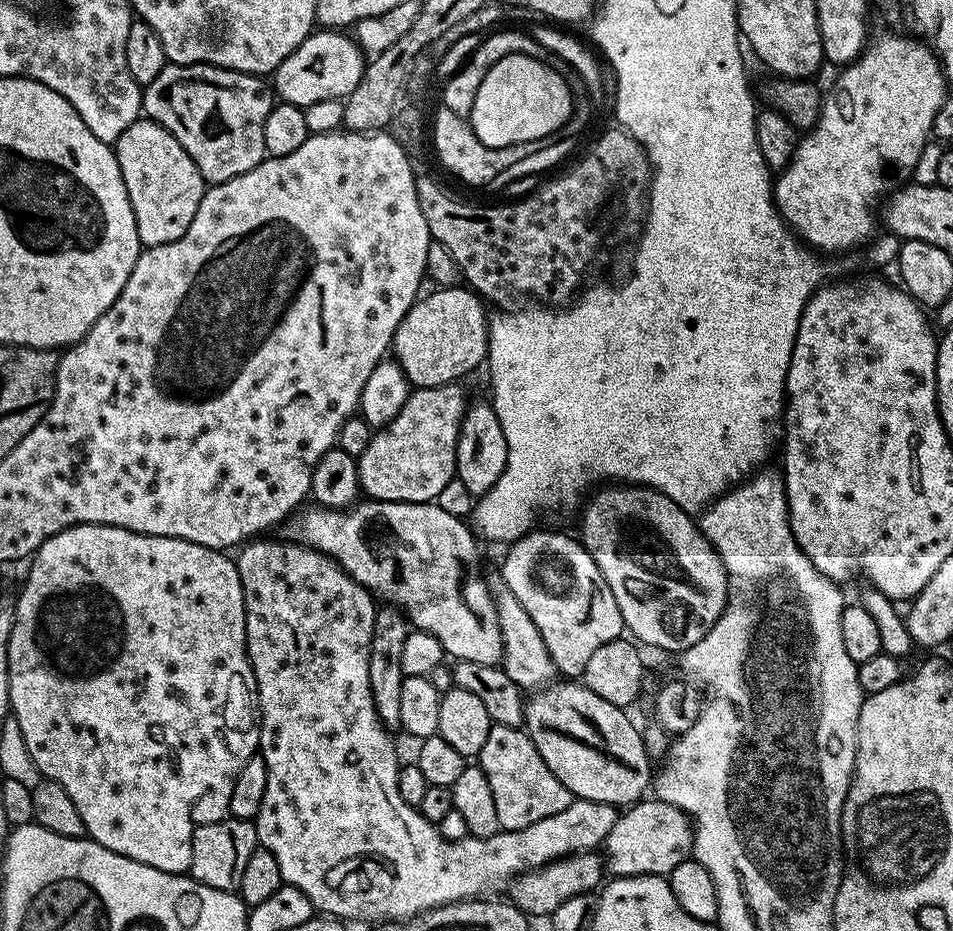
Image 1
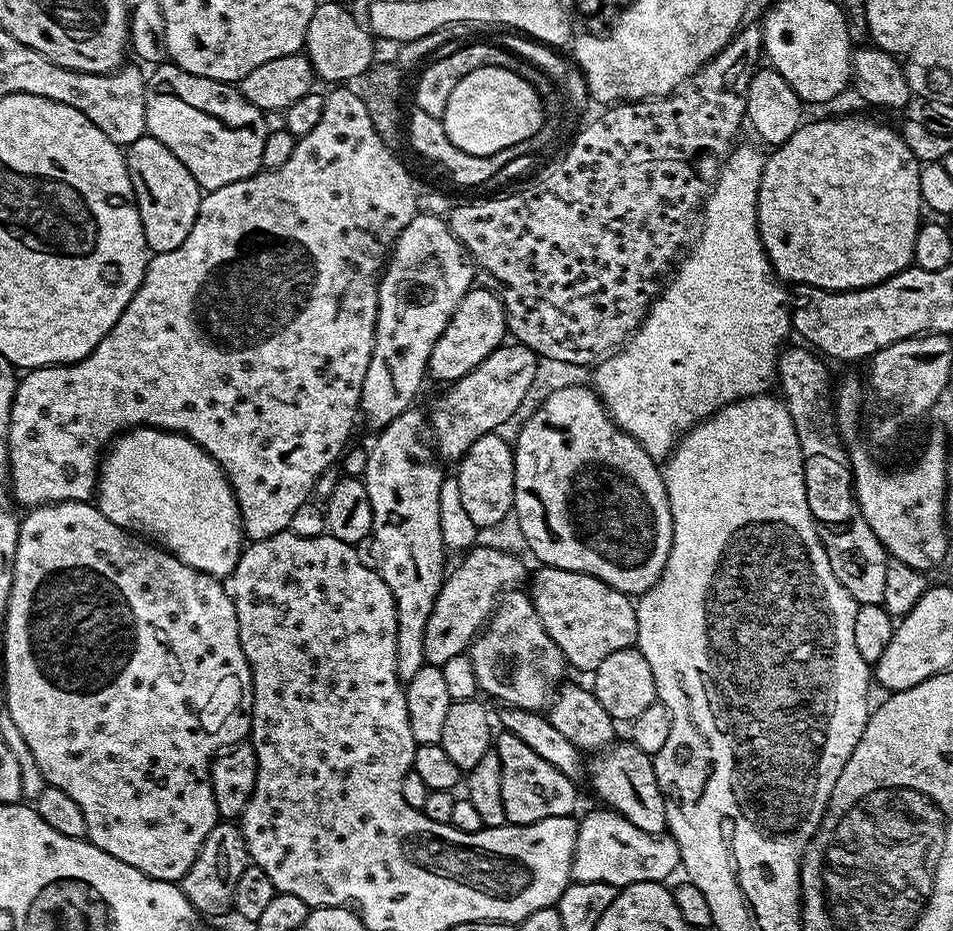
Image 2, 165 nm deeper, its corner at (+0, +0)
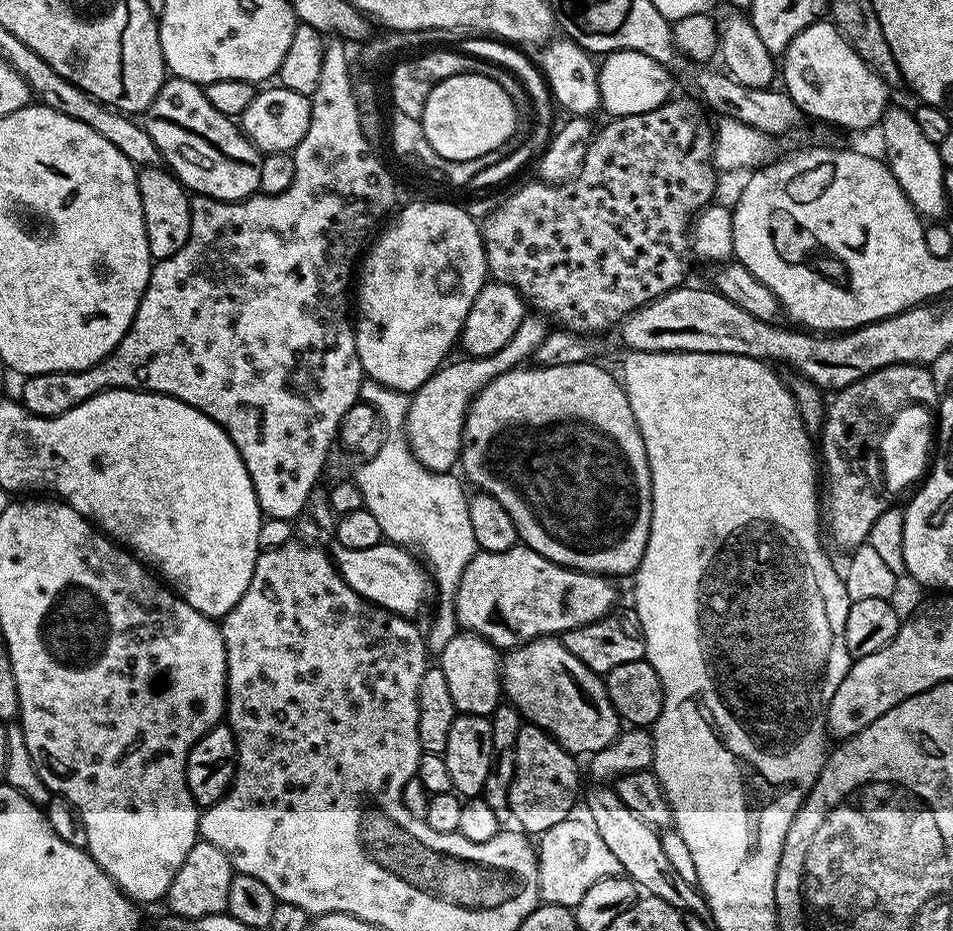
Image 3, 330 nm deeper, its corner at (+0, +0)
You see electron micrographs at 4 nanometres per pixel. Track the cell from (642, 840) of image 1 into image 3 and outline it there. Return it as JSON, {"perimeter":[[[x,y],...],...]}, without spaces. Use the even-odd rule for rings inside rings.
{"perimeter":[[[569,818],[539,833],[536,861],[541,901],[573,910],[578,902],[582,902],[582,894],[586,894],[586,890],[590,890],[596,880],[618,876],[624,871],[613,851],[602,842],[595,826],[584,818]]]}

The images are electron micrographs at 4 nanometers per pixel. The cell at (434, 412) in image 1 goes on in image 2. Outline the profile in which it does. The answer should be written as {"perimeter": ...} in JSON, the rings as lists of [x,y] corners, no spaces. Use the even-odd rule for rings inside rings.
{"perimeter":[[[504,342],[468,374],[449,383],[432,404],[430,436],[441,461],[459,462],[483,435],[495,433],[519,410],[536,380],[541,361],[525,344]]]}

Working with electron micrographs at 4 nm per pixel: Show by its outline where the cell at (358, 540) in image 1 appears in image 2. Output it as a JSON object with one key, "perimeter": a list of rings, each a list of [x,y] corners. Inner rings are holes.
{"perimeter":[[[509,590],[501,595],[496,611],[488,619],[486,627],[480,635],[472,641],[472,647],[467,655],[474,666],[474,674],[480,683],[479,691],[496,700],[501,700],[501,705],[513,708],[524,708],[528,712],[539,713],[549,703],[554,689],[565,679],[564,668],[566,661],[562,650],[546,634],[542,626],[542,618],[538,618],[538,610],[532,604],[532,597],[524,590]]]}

